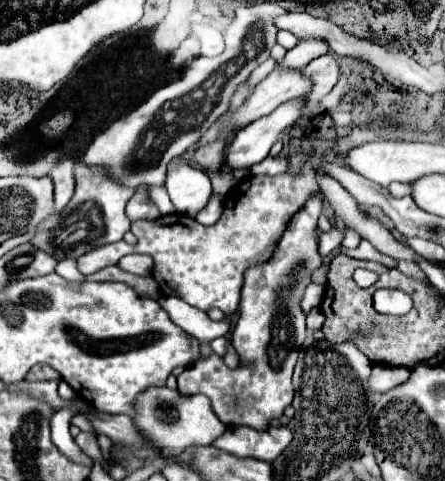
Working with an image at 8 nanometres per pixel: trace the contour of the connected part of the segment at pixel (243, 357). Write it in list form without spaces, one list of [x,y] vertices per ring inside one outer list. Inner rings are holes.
[[[315,193],[289,221],[273,255],[265,263],[259,263],[245,273],[239,321],[233,329],[231,343],[239,355],[239,361],[247,361],[249,367],[239,365],[237,369],[229,369],[219,355],[211,355],[189,365],[177,377],[179,393],[207,395],[211,399],[213,413],[227,427],[249,425],[255,429],[267,429],[269,421],[279,419],[283,409],[293,401],[295,389],[291,375],[299,357],[299,349],[307,337],[301,299],[305,295],[305,287],[311,283],[311,275],[321,267],[321,255],[317,251],[317,219],[321,211],[323,199],[321,193]]]

